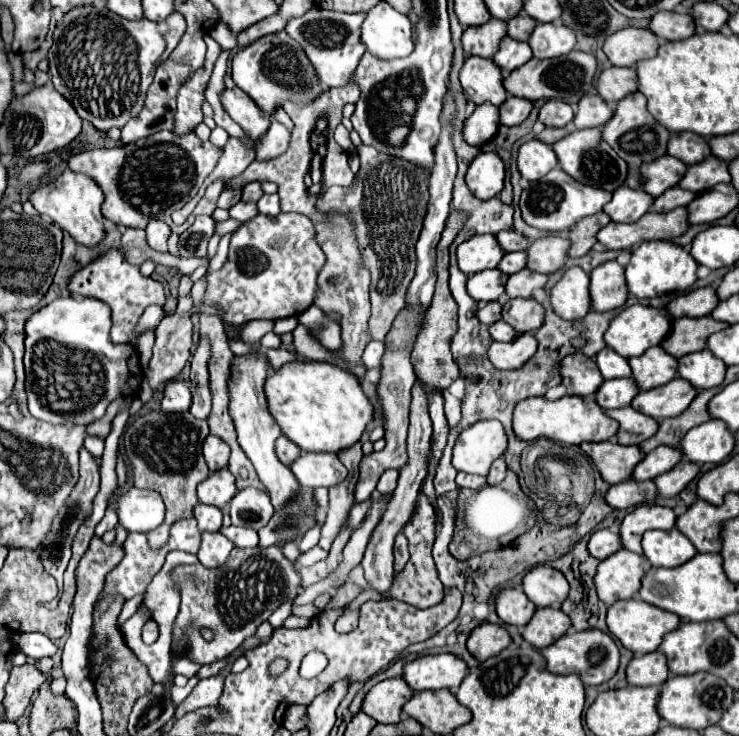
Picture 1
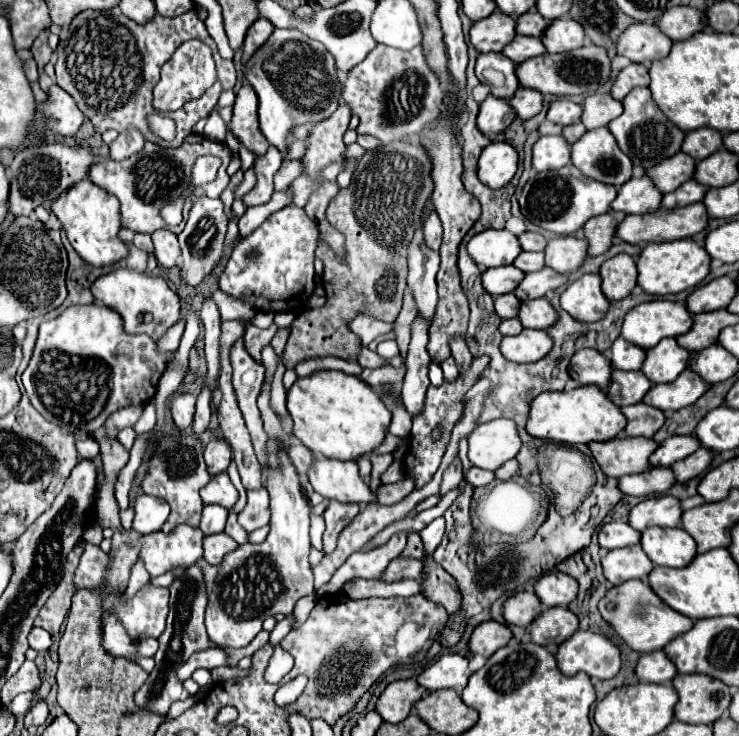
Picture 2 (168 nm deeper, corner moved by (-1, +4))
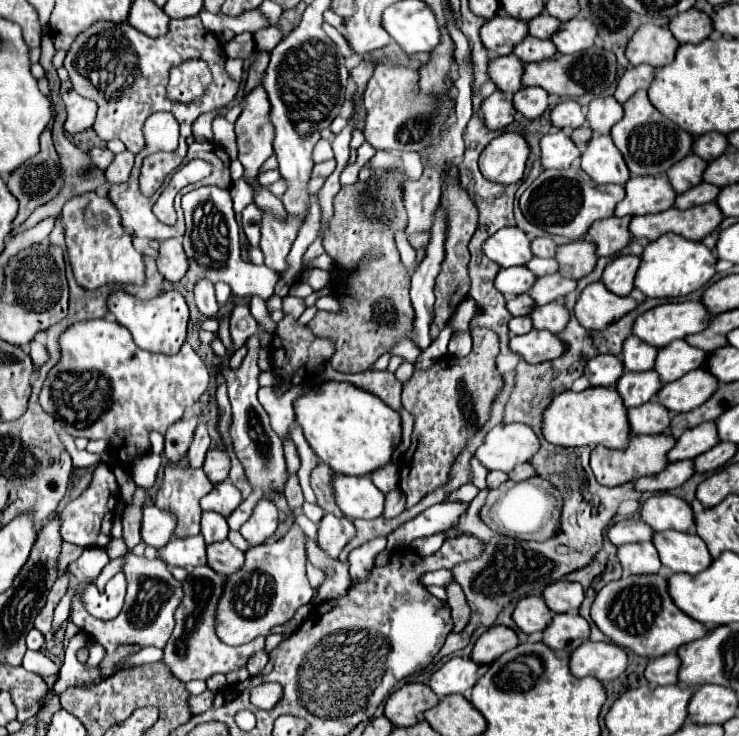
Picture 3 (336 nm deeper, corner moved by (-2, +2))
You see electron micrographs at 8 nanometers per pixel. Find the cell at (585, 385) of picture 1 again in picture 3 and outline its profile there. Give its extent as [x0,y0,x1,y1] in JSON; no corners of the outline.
[585,354,625,388]

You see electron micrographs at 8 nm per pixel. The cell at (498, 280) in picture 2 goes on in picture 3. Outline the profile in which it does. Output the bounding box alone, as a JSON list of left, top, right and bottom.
[495,266,537,296]

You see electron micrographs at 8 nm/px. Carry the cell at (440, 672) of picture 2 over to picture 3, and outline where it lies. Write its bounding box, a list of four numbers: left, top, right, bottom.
[429,658,477,698]

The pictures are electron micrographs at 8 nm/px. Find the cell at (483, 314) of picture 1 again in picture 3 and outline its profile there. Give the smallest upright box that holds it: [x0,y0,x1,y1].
[507,294,535,316]

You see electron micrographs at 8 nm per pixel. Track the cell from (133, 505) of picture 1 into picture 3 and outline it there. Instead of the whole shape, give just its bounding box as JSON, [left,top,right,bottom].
[141,506,177,548]

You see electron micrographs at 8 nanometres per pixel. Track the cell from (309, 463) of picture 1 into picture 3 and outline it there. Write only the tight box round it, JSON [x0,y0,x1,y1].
[333,474,385,520]

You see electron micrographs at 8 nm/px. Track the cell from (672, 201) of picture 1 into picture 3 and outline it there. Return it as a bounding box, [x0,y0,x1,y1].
[675,182,721,210]

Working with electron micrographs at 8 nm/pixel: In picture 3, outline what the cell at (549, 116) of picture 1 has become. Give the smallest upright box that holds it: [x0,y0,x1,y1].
[551,100,585,130]

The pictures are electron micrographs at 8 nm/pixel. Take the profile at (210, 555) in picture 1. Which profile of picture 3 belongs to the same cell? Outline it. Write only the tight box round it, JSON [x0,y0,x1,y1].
[207,540,245,576]

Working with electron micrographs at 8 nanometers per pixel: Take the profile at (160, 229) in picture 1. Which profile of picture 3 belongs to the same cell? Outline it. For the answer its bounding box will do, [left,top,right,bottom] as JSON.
[157,238,189,282]

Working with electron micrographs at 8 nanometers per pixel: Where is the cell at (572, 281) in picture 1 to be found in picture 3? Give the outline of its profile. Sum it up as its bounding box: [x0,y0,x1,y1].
[575,282,639,330]

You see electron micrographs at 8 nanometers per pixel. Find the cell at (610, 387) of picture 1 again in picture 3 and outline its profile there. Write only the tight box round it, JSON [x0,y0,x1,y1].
[617,370,661,408]

